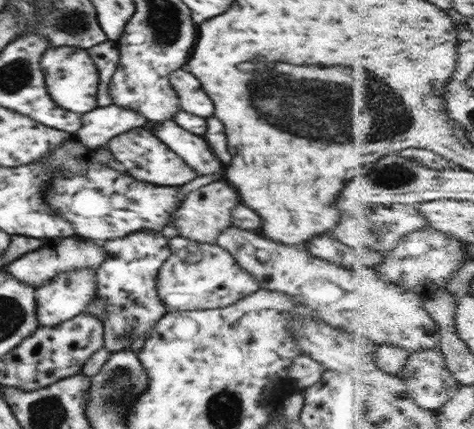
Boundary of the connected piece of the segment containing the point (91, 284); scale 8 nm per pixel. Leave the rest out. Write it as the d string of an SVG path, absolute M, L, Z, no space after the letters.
M93 268L64 271L42 283L41 287L36 289L37 317L40 326L53 327L86 311L86 307L97 293L97 288L96 270Z

